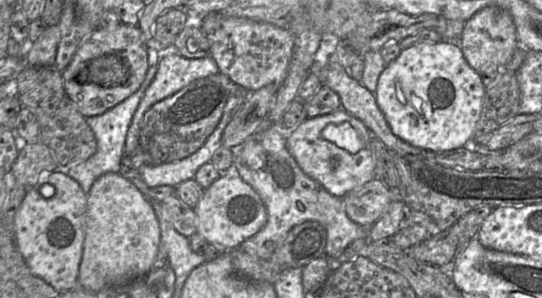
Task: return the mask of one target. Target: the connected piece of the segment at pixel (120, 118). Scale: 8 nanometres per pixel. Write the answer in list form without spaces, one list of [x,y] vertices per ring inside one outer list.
[[[154,38],[147,42],[148,45],[148,64],[149,68],[144,82],[134,94],[129,96],[123,102],[107,110],[105,113],[97,116],[86,117],[86,122],[94,133],[97,142],[97,149],[95,153],[84,162],[71,167],[68,170],[68,175],[77,181],[82,187],[83,191],[87,193],[93,182],[101,175],[108,172],[119,173],[121,160],[124,155],[124,144],[128,128],[131,124],[132,118],[140,104],[141,99],[145,95],[150,84],[153,82],[159,65],[159,51],[164,47],[157,43]]]

